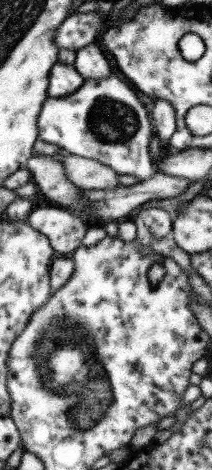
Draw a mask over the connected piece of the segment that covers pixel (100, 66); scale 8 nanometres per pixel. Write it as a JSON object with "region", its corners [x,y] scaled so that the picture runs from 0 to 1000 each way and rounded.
{"region":[[[443,89],[358,111],[344,140],[392,168],[500,168],[533,157],[519,126],[472,89]]]}

